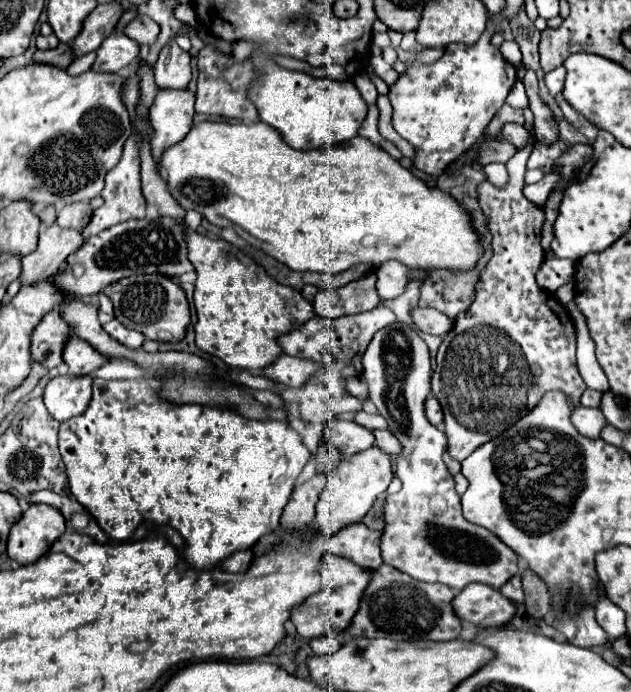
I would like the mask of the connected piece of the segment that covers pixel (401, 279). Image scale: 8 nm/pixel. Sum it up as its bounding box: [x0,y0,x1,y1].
[376,261,408,299]

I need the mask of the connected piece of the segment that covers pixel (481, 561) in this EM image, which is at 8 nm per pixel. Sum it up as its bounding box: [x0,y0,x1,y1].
[362,327,518,591]

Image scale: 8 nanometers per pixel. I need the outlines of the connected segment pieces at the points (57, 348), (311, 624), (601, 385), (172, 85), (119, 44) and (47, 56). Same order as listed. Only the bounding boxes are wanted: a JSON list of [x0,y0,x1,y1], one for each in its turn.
[[32,309,72,369],[290,553,370,639],[568,299,610,393],[154,41,192,89],[92,33,138,73],[32,43,74,69]]

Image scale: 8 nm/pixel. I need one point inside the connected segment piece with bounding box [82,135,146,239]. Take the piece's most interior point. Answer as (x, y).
(122, 201)

